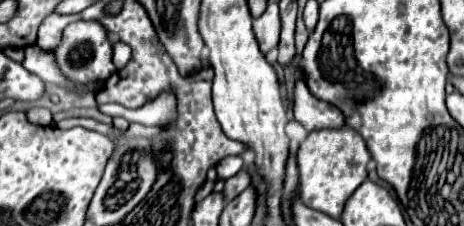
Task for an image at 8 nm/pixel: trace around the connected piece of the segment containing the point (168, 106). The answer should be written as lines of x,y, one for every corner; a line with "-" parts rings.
164,92
136,110
128,110
120,104
100,104
98,108
108,116
122,116
128,122
140,122
144,126
168,126
176,116
176,100
172,92

